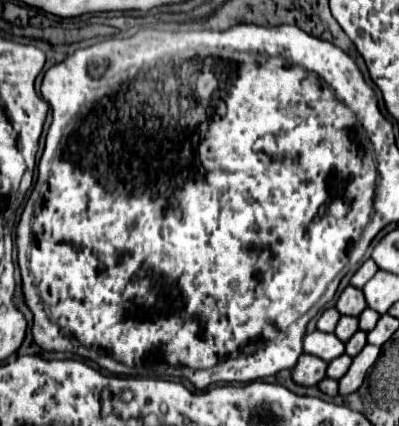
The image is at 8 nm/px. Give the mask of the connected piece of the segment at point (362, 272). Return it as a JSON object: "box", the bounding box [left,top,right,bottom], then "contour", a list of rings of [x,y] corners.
{"box":[351,259,379,289],"contour":[[[367,259],[367,261],[357,269],[357,273],[351,277],[351,285],[355,285],[355,287],[361,289],[377,271],[379,271],[377,263],[375,263],[373,259]]]}

